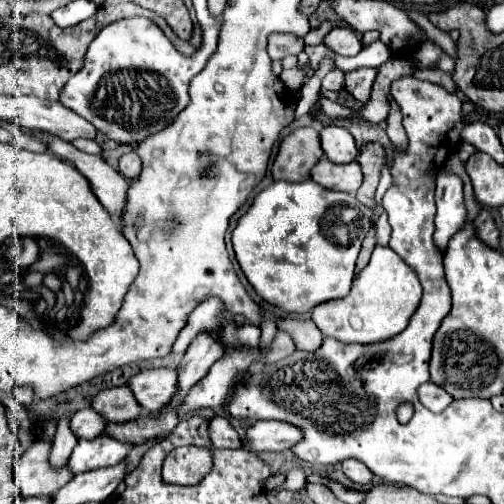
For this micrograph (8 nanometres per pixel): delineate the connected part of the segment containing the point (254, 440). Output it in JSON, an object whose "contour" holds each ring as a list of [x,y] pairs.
{"contour":[[[257,421],[247,429],[247,441],[243,443],[249,451],[285,451],[303,439],[303,429],[287,425],[285,421]]]}

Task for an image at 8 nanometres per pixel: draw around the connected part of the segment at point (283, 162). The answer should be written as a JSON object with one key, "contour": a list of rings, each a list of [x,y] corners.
{"contour":[[[301,127],[289,133],[277,151],[273,161],[275,181],[307,181],[313,165],[323,157],[319,145],[319,133],[313,127]]]}

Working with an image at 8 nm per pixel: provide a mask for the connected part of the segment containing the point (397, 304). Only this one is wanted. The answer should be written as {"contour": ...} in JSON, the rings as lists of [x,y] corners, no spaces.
{"contour":[[[377,245],[373,255],[359,273],[351,293],[343,299],[331,299],[313,309],[313,321],[325,337],[335,337],[343,343],[375,343],[401,333],[421,299],[419,279],[391,247]]]}

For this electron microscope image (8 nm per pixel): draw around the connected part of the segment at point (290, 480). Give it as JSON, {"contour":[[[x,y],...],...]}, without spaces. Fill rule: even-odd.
{"contour":[[[293,467],[293,469],[287,473],[287,479],[285,479],[283,487],[289,489],[289,491],[299,491],[299,489],[303,489],[305,483],[307,483],[305,471],[303,471],[301,467]]]}

